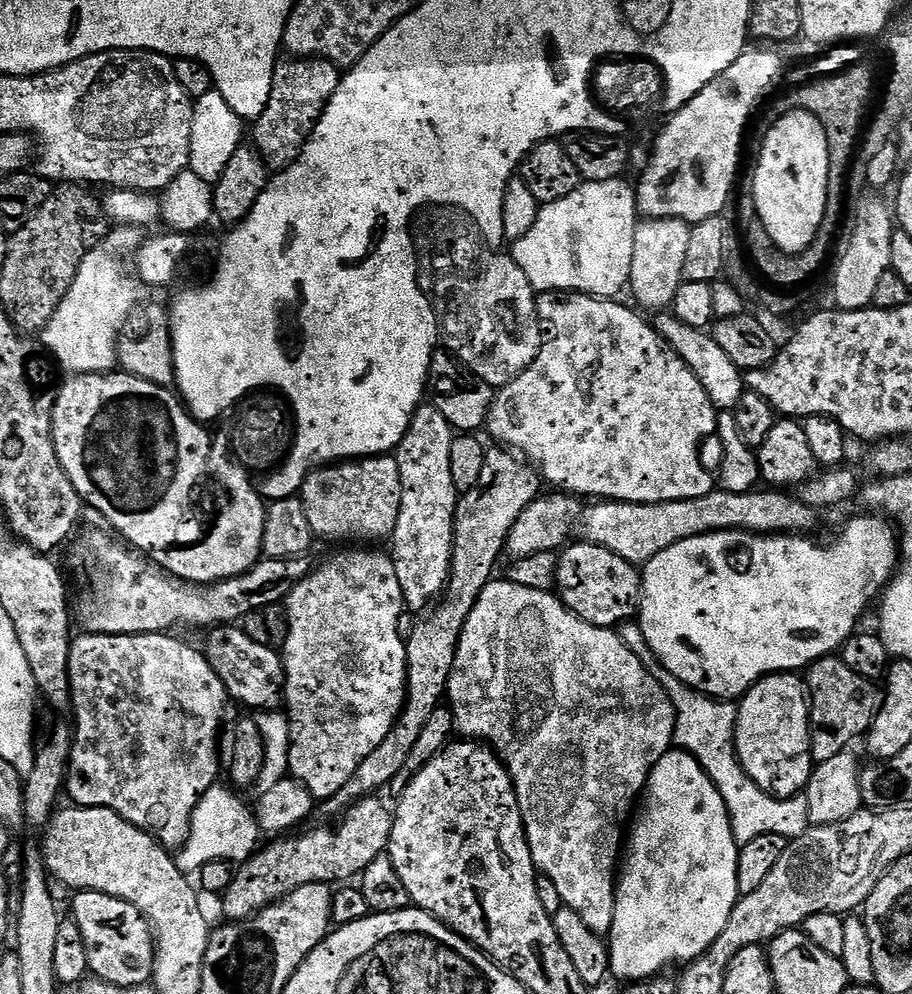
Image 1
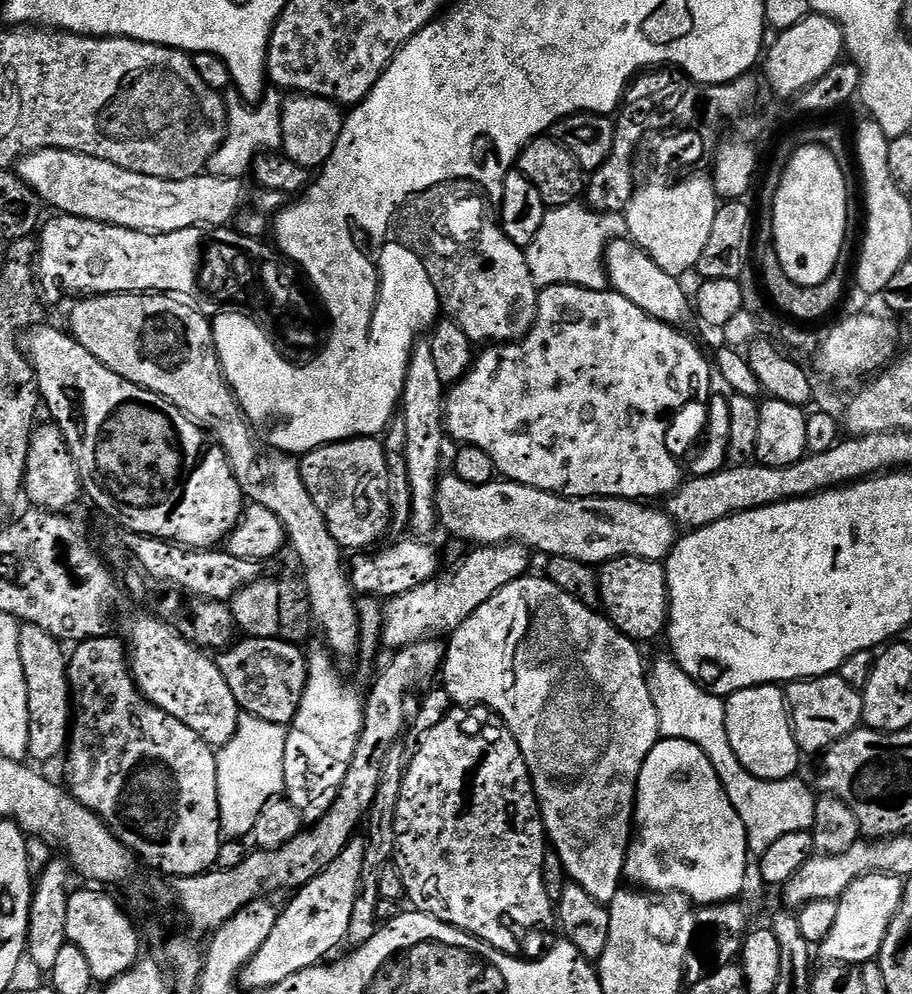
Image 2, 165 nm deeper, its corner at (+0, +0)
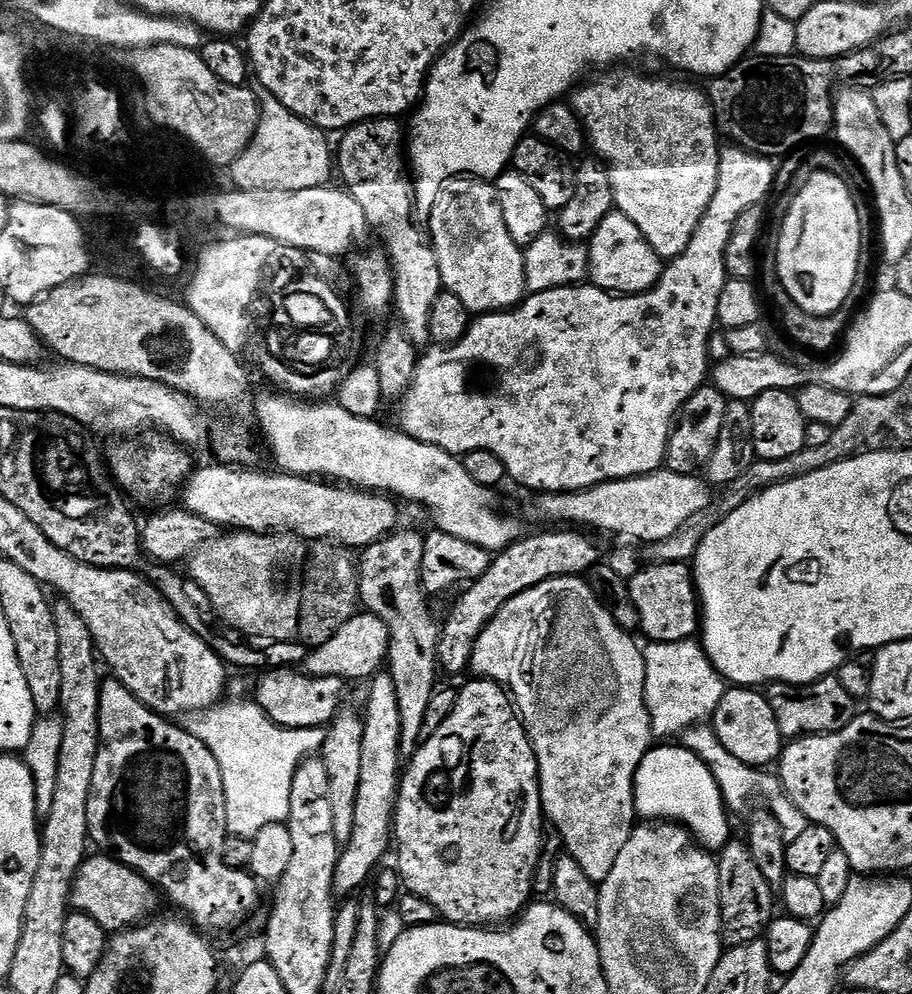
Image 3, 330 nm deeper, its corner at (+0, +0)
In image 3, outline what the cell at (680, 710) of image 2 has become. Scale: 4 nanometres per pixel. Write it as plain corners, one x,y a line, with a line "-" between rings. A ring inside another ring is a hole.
711,726
689,728
682,736
682,744
712,771
720,787
720,792
724,796
725,805
733,813
744,811
747,813
749,811
748,803
751,800
765,800
768,803
765,804
767,811
772,812
774,818
778,818
778,826
782,826
785,841
798,838
801,836
802,830
806,830
810,826
807,818
802,814
802,810
798,810
798,806
794,806
794,802
790,802
790,798
784,793
784,785
781,784
779,775
772,773
771,776
768,773
771,771
751,768
749,764
744,764
738,758
734,758
734,754
730,754
720,745
720,739
716,737
716,731

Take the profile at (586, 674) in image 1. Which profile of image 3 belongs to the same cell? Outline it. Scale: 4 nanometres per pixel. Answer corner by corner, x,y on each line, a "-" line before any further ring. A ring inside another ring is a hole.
559,576
510,598
510,602
506,602
506,606
502,606
502,610
498,610
498,614
482,630
482,634
474,646
470,665
471,671
477,677
494,680
497,684
504,685
510,693
536,755
536,765
540,771
541,802
545,817
550,824
552,820
553,826
560,831
560,836
564,839
565,846
568,847
565,848
567,855
572,856
574,862
578,862
578,866
582,866
586,878
593,880
597,886
604,883
606,874
610,874
610,870
614,870
614,862
618,862
618,854
622,854
622,846
626,846
632,829
637,827
638,817
634,798
636,771
642,758
654,744
651,718
644,701
647,667
644,665
641,645
636,645
632,639
633,637
629,633
623,632
614,622
614,618
610,618
607,610
600,605
600,599
592,592
592,585
588,583
587,579
579,576

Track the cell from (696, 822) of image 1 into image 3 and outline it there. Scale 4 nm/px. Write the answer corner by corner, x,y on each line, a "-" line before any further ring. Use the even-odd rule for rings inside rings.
649,748
636,771
634,798
637,817
648,822
675,822
686,828
705,849
719,850
730,839
730,812
718,782
689,748

